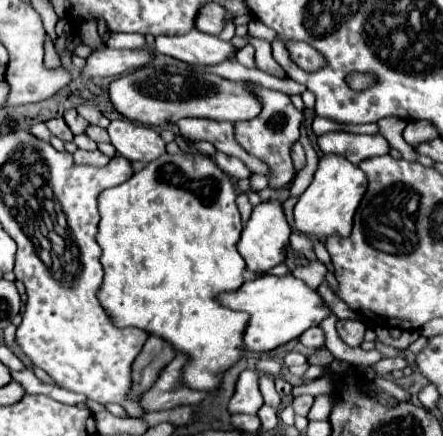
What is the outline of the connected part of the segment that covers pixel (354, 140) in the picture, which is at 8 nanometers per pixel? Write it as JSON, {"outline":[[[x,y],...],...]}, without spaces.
{"outline":[[[326,133],[318,137],[318,147],[322,153],[336,153],[348,159],[350,163],[358,165],[362,159],[370,159],[376,155],[388,155],[390,145],[388,141],[376,135],[352,135],[352,133]]]}

